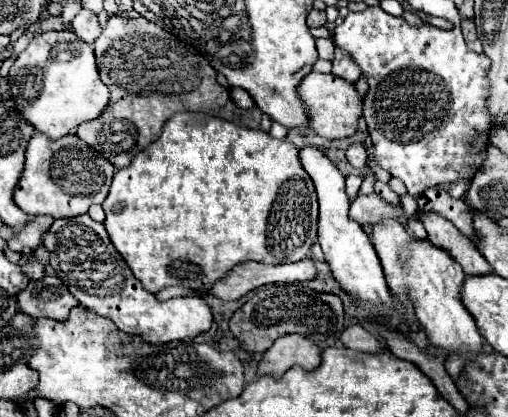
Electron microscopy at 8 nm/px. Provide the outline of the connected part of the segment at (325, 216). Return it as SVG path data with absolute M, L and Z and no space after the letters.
M315 147L301 149L301 163L309 177L315 183L317 197L319 197L319 243L325 253L325 261L331 267L331 273L335 281L345 289L345 293L361 307L371 309L375 315L381 311L403 311L403 303L393 295L385 283L385 277L381 273L381 263L377 261L377 253L373 249L373 243L369 241L369 235L357 225L355 221L349 221L347 209L349 209L349 197L345 193L345 177L341 171Z

